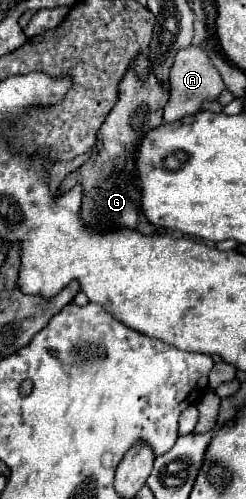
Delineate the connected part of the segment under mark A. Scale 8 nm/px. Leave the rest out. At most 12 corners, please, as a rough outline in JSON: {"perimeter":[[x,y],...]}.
{"perimeter":[[199,46],[177,52],[163,122],[199,112],[225,88]]}

